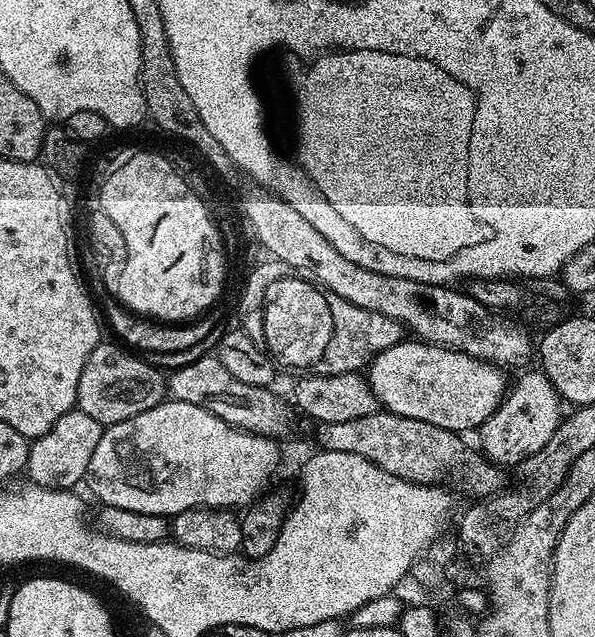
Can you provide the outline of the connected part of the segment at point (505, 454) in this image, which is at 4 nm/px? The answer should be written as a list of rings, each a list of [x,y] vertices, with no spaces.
[[[534,370],[534,372],[525,372],[517,380],[517,385],[512,385],[511,391],[502,400],[495,411],[491,414],[491,418],[487,418],[487,422],[483,422],[479,429],[481,435],[480,451],[486,460],[494,466],[502,466],[501,464],[513,464],[520,466],[527,458],[531,458],[531,454],[536,454],[539,450],[543,450],[543,446],[551,439],[551,434],[555,434],[555,430],[561,425],[563,419],[563,401],[561,395],[555,390],[555,386],[545,377],[544,372]]]

